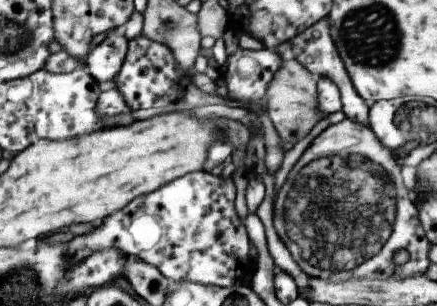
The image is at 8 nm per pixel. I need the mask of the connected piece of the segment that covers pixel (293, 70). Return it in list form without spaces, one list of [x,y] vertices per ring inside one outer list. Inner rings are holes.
[[[286,56],[282,60],[282,65],[274,74],[265,94],[267,112],[282,140],[293,144],[299,142],[313,130],[315,124],[325,118],[318,107],[318,79],[318,75],[309,72],[297,59]]]

